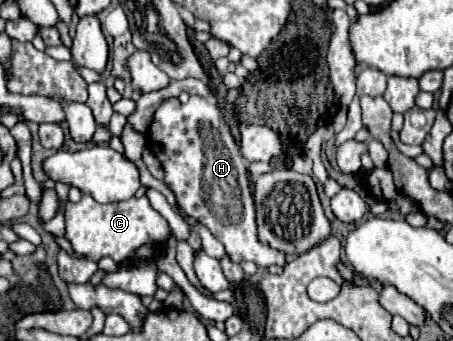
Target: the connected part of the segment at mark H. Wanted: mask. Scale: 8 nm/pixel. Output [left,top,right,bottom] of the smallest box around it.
[148,97,286,269]

